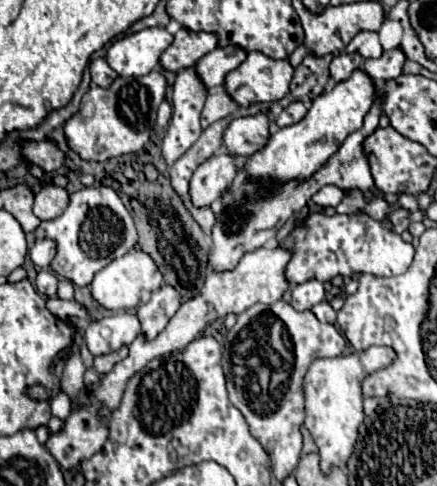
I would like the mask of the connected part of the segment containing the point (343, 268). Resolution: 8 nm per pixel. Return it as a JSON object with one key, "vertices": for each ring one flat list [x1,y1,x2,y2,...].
{"vertices":[[322,212,310,214,300,226,292,230,282,246,294,248,294,256,286,268,286,278,294,284,312,278,328,282,334,276,350,278,362,272,374,276,398,276,410,268,416,252,410,242,404,242,400,234,384,228,382,222,366,216,366,212,334,216,324,216]]}

